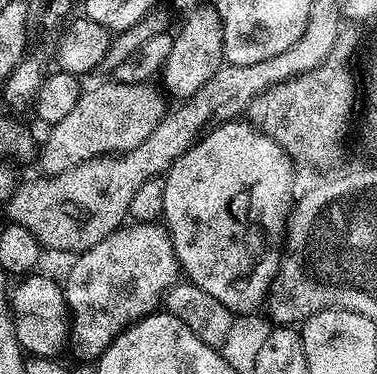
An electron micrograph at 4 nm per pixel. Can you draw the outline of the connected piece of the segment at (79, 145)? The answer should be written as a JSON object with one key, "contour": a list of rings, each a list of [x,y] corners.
{"contour":[[[154,83],[99,84],[96,88],[80,91],[77,106],[61,122],[46,129],[43,149],[39,152],[39,164],[47,176],[61,174],[81,162],[89,162],[98,156],[114,156],[133,150],[153,134],[153,130],[169,111],[163,101],[164,93],[154,88]]]}

